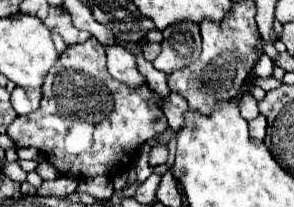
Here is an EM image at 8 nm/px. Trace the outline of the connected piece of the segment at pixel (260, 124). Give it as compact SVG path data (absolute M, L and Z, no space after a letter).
M262 114L256 116L254 120L250 120L248 126L250 126L250 136L252 138L258 138L258 140L264 138L264 134L266 134L266 118Z

